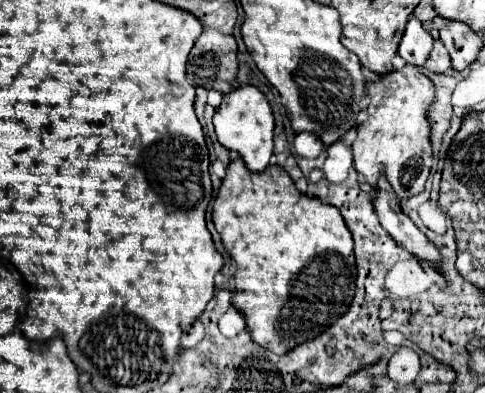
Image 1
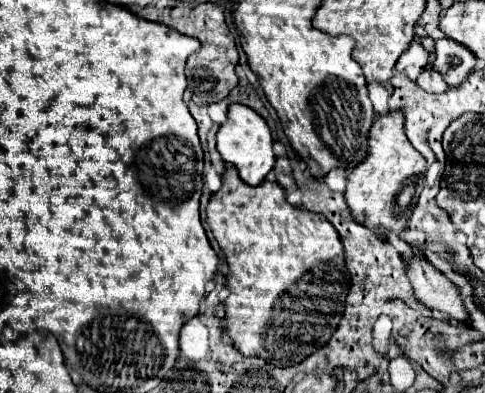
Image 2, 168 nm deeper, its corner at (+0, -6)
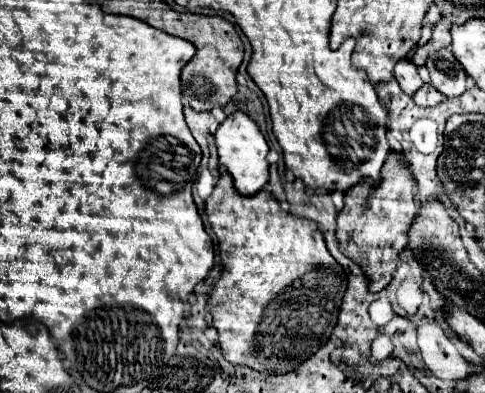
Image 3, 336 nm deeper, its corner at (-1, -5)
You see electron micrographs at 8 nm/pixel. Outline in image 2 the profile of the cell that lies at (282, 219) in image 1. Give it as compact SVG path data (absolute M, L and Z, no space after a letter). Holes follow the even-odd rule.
M231 166L223 172L223 186L209 200L207 224L229 266L227 288L231 294L223 300L223 306L225 332L231 344L243 356L259 356L279 368L295 366L325 346L343 318L345 298L351 286L343 246L331 222L315 212L291 206L285 200L285 190L277 182L265 180L259 186L247 186Z

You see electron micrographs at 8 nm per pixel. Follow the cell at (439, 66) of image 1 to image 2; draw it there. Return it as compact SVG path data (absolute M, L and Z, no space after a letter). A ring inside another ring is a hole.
M427 68L419 78L417 78L417 84L421 90L425 92L431 92L431 94L439 94L439 92L445 92L447 90L447 84L443 82L443 76L439 72L435 72L433 68Z

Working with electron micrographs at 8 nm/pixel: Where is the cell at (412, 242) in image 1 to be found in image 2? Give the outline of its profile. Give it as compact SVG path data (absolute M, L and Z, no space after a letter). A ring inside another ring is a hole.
M413 256L411 262L407 262L407 276L413 284L417 300L423 306L427 306L429 310L443 312L449 320L461 324L469 322L469 310L461 300L459 288L427 260Z

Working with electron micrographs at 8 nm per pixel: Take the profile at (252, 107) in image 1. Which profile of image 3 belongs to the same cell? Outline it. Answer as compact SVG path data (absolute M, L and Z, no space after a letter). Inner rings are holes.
M234 111L232 115L226 117L226 121L218 127L214 133L216 137L216 147L218 147L218 157L220 163L228 169L228 173L234 177L234 187L240 195L254 195L258 193L266 183L268 183L268 143L264 135L260 133L258 125L242 111Z

